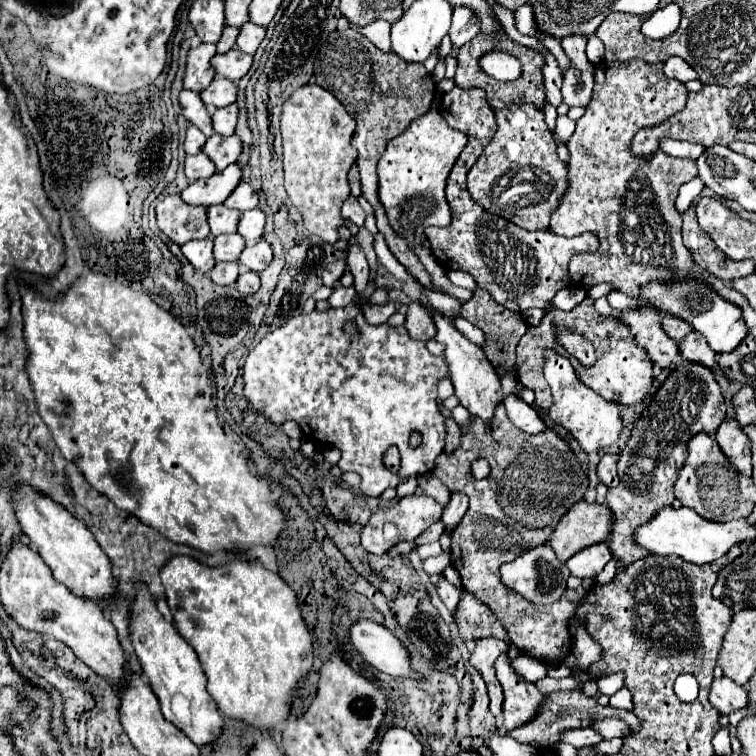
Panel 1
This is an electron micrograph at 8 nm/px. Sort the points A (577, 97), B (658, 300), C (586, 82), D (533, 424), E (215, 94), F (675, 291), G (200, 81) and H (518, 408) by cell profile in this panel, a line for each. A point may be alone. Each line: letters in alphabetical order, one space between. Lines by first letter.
A C
B F
D H
E
G

